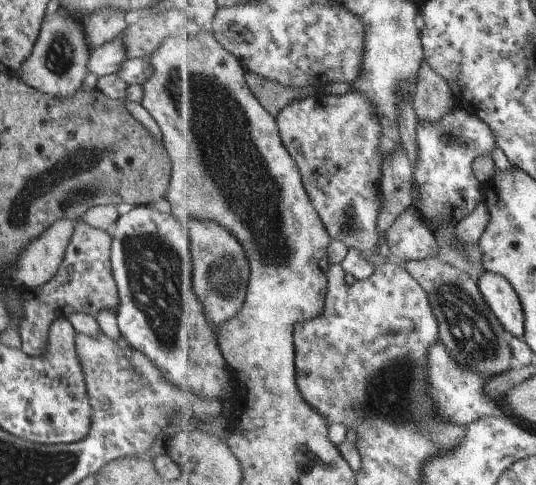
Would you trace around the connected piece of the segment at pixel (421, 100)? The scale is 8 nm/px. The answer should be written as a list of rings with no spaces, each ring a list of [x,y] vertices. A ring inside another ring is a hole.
[[[426,59],[420,64],[412,94],[419,123],[442,120],[446,112],[457,106],[449,81]]]

